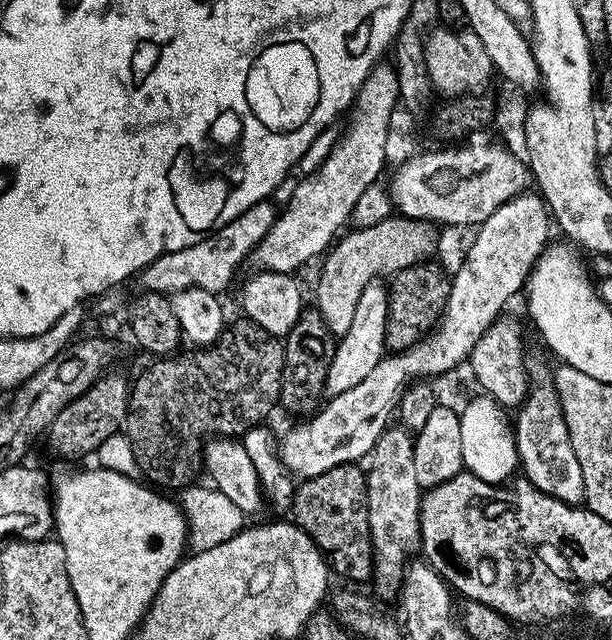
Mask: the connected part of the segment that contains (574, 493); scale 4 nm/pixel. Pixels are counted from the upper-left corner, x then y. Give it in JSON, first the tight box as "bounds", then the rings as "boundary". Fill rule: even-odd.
{"bounds":[513,371,587,507],"boundary":[[[537,371],[535,382],[536,386],[532,390],[530,387],[525,401],[518,407],[519,419],[516,417],[513,422],[522,473],[527,473],[524,474],[526,481],[533,483],[541,492],[569,506],[582,507],[587,500],[585,476],[581,473],[581,460],[577,460],[577,452],[573,452],[573,440],[564,422],[552,371]]]}

